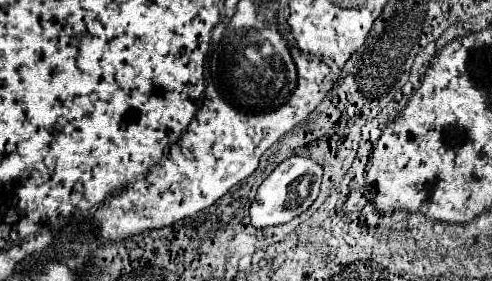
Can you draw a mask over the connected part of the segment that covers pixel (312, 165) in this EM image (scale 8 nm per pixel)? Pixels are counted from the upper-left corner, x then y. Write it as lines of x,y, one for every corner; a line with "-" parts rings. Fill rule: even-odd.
292,156
284,160
276,170
260,184
258,194
250,206
250,218
254,228
266,228
266,226
278,226
284,224
302,212
306,212
312,202
316,200
320,192
322,182
322,166
306,156

